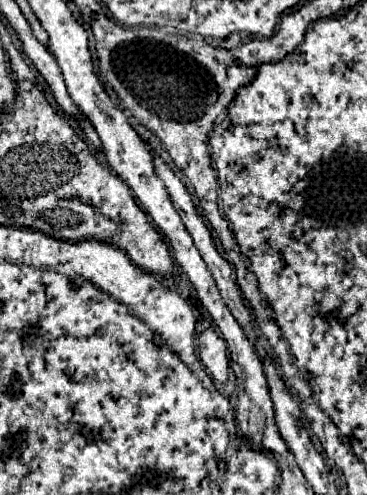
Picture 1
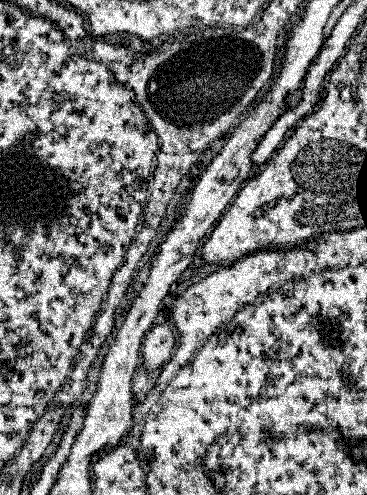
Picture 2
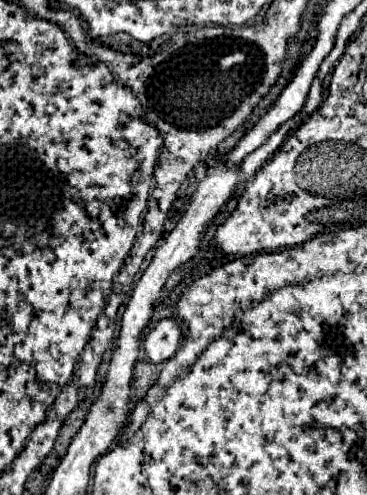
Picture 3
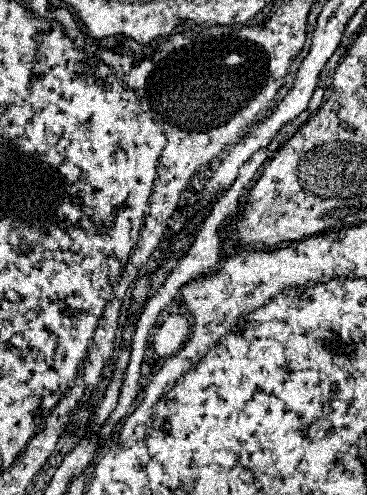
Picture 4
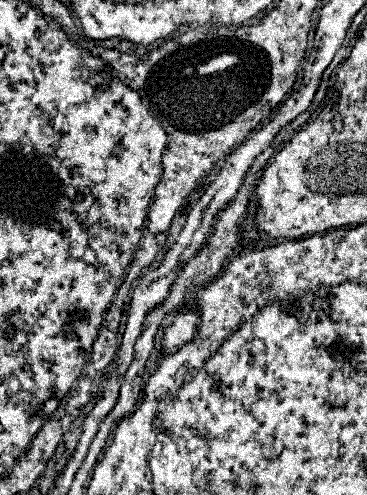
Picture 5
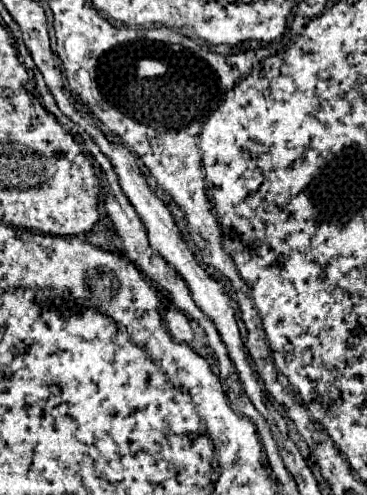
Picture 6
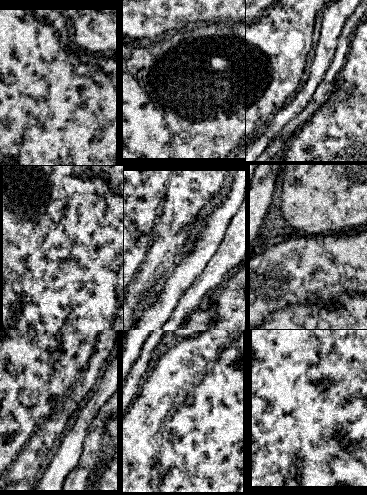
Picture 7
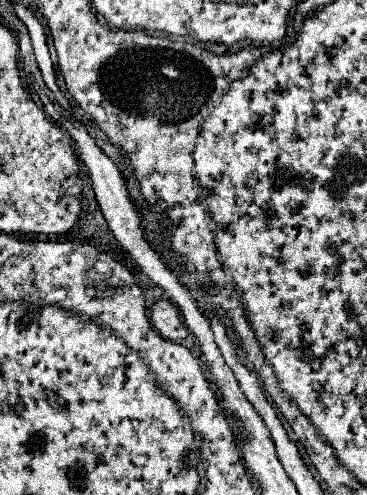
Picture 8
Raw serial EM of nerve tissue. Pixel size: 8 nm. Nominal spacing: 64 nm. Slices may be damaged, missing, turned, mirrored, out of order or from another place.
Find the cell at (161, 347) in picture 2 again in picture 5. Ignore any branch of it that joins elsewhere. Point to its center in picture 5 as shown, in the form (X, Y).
(182, 331)

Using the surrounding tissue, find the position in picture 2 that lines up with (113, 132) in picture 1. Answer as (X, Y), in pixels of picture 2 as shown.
(253, 132)

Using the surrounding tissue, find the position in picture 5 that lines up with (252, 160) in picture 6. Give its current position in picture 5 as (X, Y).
(114, 160)

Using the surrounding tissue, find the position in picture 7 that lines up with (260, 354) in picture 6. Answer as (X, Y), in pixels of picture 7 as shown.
(100, 348)

